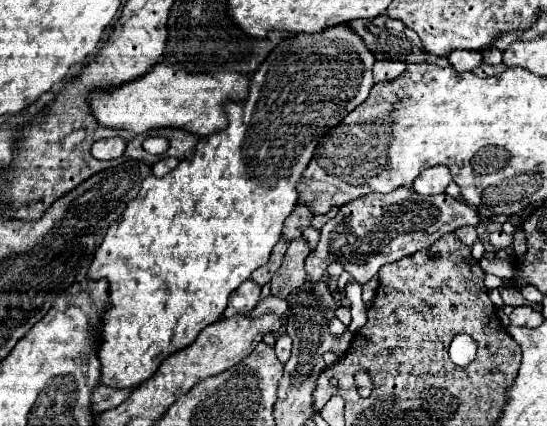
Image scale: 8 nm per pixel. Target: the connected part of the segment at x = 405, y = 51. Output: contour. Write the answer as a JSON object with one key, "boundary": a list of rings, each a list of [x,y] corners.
{"boundary":[[[367,19],[349,21],[347,27],[351,27],[365,41],[367,49],[373,53],[375,59],[403,61],[403,63],[437,63],[437,65],[449,63],[447,57],[421,53],[403,33],[385,27],[375,27]]]}

